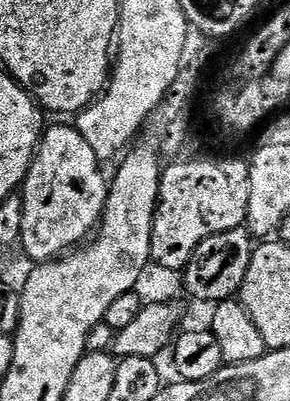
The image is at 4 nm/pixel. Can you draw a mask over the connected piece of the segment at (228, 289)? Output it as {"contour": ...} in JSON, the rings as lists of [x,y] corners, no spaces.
{"contour":[[[247,225],[234,228],[230,232],[218,232],[202,240],[202,244],[194,248],[194,256],[190,256],[182,271],[187,297],[209,304],[235,299],[246,280],[246,272],[250,268],[250,260],[256,248],[254,235]]]}

